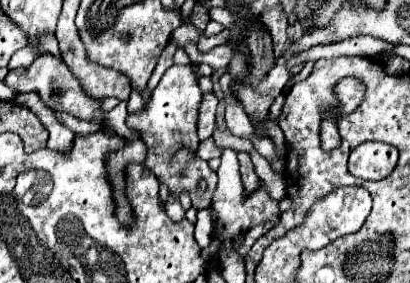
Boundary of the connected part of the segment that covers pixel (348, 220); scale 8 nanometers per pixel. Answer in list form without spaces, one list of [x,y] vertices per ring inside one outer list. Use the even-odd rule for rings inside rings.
[[[346,186],[326,194],[326,206],[342,206],[342,236],[360,230],[372,210],[372,198],[366,188]]]

